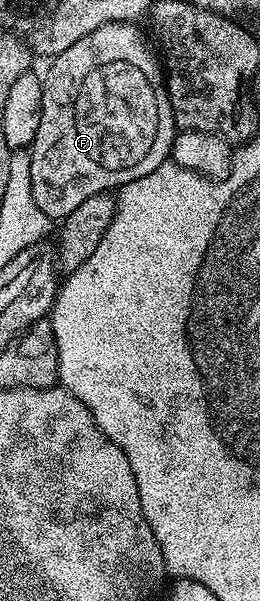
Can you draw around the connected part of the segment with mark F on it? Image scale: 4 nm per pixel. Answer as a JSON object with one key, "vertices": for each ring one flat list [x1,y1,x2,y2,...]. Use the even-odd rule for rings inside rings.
{"vertices":[[135,22,102,25,98,29,94,29,92,33,86,33,86,37,74,41,74,45,70,45,70,49,66,49,66,53,55,56,49,62,52,64,48,67,48,76,45,74,42,79,44,84,42,89,42,121,38,121,38,133,34,133,34,141,28,151,30,185,34,193,34,205,38,205,38,209,42,209,42,213,46,213,49,220,63,221,70,213,74,213,74,209,78,209,78,205,82,205,82,201,86,201,86,197,115,192,130,181,134,181,138,177,146,177,146,173,154,173,154,169,158,169,162,164,169,162,172,142,176,140,178,128,172,116,166,76,162,70,161,60,154,54,146,35,146,40,144,40,143,33,136,26]]}

